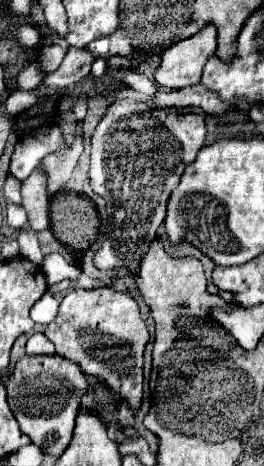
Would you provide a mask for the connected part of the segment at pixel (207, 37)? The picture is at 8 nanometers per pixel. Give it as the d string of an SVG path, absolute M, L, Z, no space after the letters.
M205 25L193 37L167 47L161 53L161 65L155 71L155 81L161 87L183 89L195 85L201 77L203 65L217 47L215 25Z

